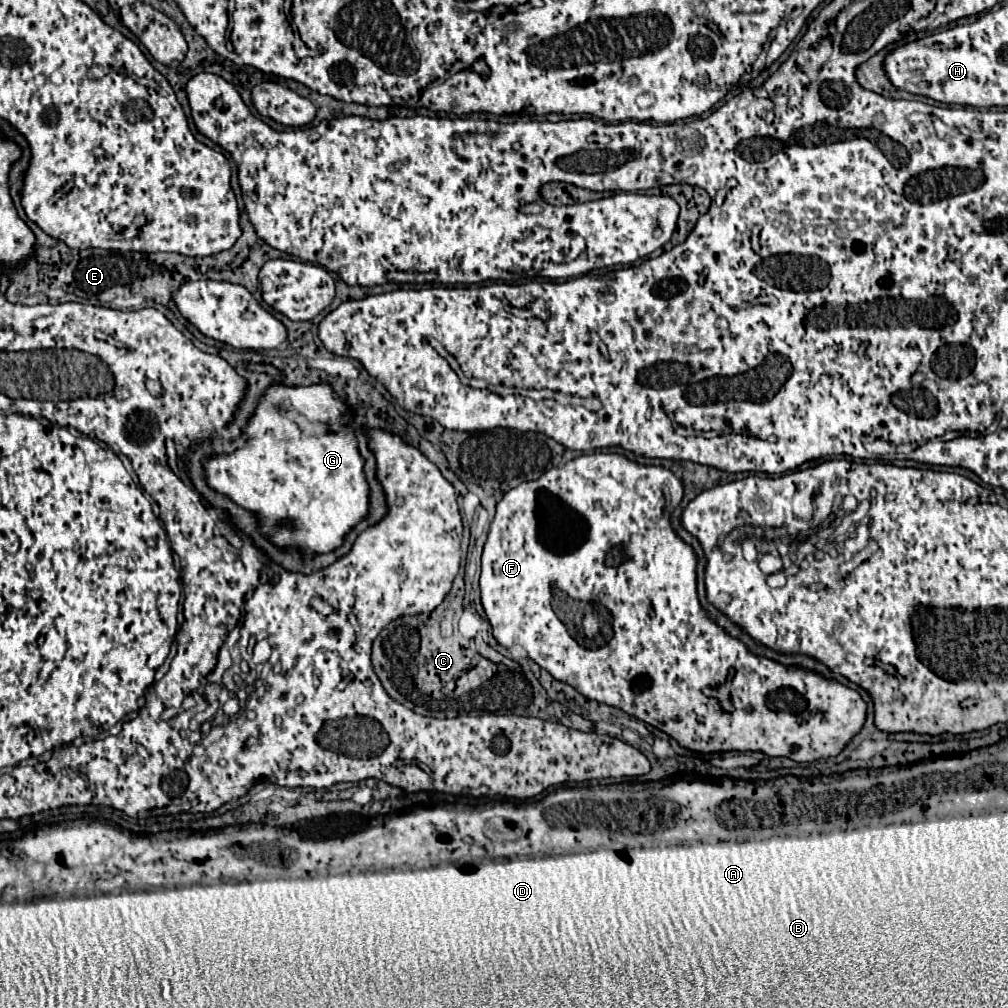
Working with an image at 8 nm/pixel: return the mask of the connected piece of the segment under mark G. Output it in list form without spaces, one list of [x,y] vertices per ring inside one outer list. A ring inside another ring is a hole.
[[[279,383],[269,387],[259,401],[255,419],[245,425],[245,433],[249,435],[245,445],[231,455],[205,461],[209,485],[229,495],[241,507],[255,511],[261,519],[261,531],[269,535],[275,545],[297,547],[305,557],[333,551],[343,543],[345,533],[367,515],[369,501],[357,441],[353,435],[343,435],[327,427],[327,421],[335,419],[345,409],[347,405],[335,395],[331,385],[287,387]]]

